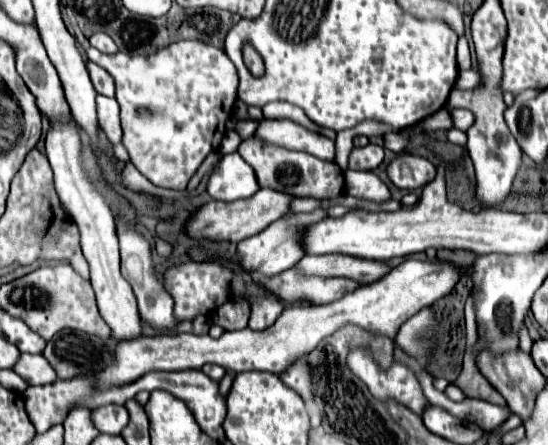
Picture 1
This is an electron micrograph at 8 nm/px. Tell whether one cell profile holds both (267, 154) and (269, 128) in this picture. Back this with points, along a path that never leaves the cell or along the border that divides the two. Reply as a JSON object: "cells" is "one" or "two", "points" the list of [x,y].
{"cells":"two","points":[[255,136],[270,145],[277,145],[290,151],[303,151],[318,159],[335,162]]}

